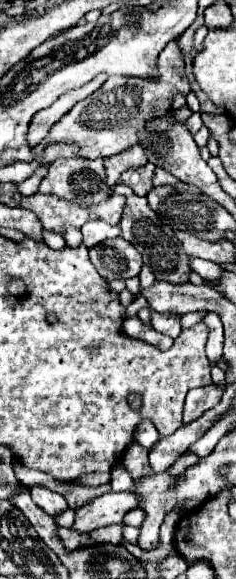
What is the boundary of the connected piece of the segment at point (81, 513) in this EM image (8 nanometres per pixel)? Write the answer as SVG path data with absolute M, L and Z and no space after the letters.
M133 490L101 494L95 500L87 502L75 510L73 528L77 532L91 532L101 526L119 524L119 522L123 522L123 516L129 510L139 508L139 504L141 504L141 498Z

